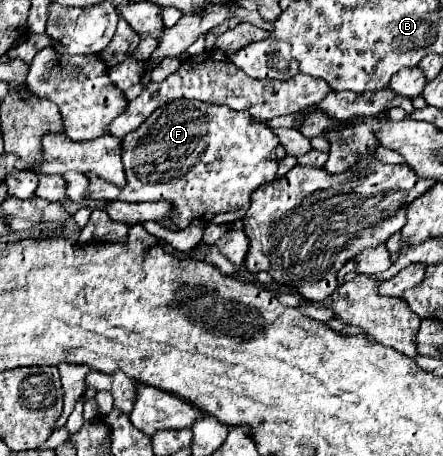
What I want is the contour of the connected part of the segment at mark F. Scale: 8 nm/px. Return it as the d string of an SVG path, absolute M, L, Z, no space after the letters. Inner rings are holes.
M171 102L171 104L165 104L165 106L157 108L137 130L129 132L123 138L123 166L125 166L125 174L127 174L127 186L123 190L113 190L113 184L107 184L107 182L99 180L97 176L89 174L87 178L89 178L91 186L89 186L87 192L93 200L109 200L109 202L113 202L113 200L123 200L123 202L159 202L159 200L167 200L167 202L173 204L175 216L177 216L177 218L171 218L171 222L163 224L171 230L187 228L193 218L203 218L209 224L231 224L235 220L241 220L245 216L245 212L249 210L249 200L251 200L253 190L257 190L259 186L269 184L269 182L275 180L275 172L277 172L275 150L277 150L277 146L279 146L279 138L273 132L273 128L267 126L265 122L253 122L249 112L233 112L231 108L221 108L217 104L205 104L205 102Z

